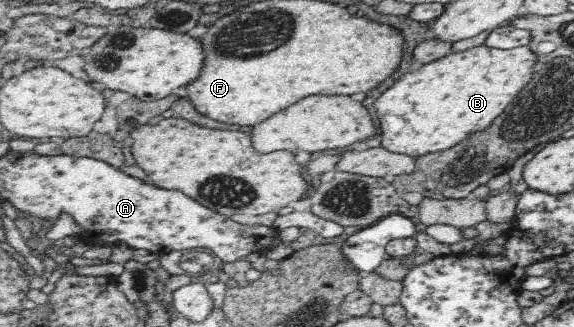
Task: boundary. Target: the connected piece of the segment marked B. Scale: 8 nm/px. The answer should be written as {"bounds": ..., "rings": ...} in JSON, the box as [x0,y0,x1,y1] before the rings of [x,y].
{"bounds":[375,45,537,159],"rings":[[[482,45],[463,53],[450,53],[436,62],[423,65],[415,72],[405,73],[375,100],[381,126],[380,146],[393,154],[404,154],[415,159],[457,146],[465,138],[473,137],[493,125],[530,81],[536,65],[537,57],[531,53],[529,46],[499,50]]]}

